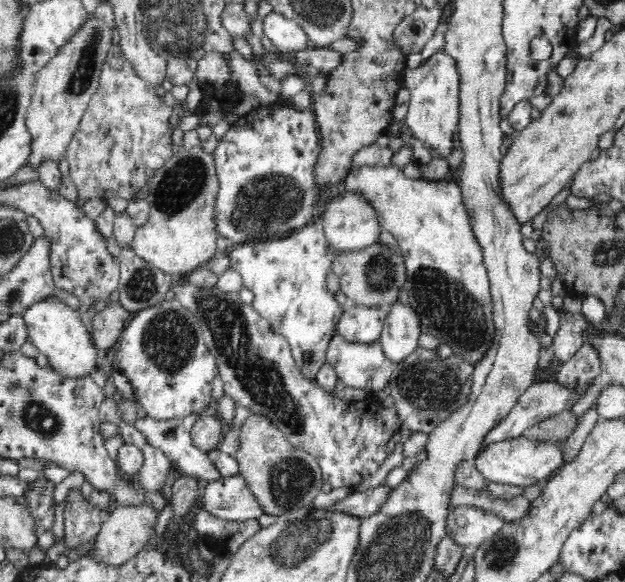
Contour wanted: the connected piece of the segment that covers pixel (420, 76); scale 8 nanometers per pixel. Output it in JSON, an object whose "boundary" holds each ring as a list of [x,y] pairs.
{"boundary":[[[438,51],[422,67],[405,70],[405,81],[410,91],[405,121],[411,133],[430,148],[432,157],[447,162],[454,151],[454,134],[459,127],[460,78],[454,60]]]}

